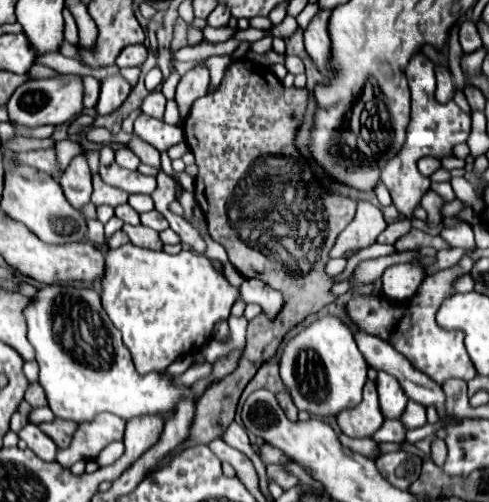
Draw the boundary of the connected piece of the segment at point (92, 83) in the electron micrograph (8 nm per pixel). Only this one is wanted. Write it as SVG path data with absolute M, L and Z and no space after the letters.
M82 76L84 84L84 108L94 108L100 94L100 82L94 76Z

